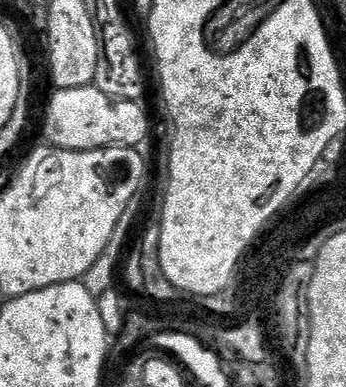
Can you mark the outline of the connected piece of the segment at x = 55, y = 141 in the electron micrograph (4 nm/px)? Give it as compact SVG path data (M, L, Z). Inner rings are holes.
M94 84L72 89L55 89L47 105L47 118L43 121L46 144L69 151L110 149L113 145L139 147L151 129L144 107L138 101L116 101L105 95Z

